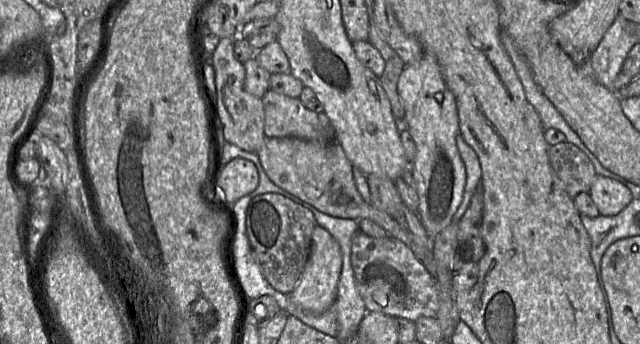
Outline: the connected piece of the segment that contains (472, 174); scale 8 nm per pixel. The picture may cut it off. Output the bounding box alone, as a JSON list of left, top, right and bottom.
[452,134,482,222]

